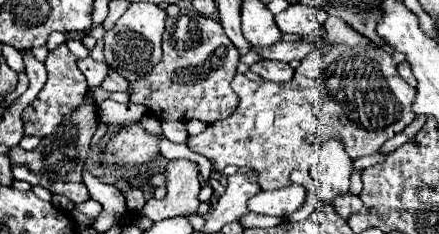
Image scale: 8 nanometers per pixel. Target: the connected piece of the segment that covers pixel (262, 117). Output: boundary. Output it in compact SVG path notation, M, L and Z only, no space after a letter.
M340 17L326 19L320 45L326 45L326 49L316 49L314 53L310 53L310 57L306 57L298 65L298 69L294 71L294 79L288 83L270 83L264 79L258 83L246 79L242 73L236 73L232 79L232 89L240 97L238 109L228 119L216 121L208 125L204 133L190 137L188 147L212 159L216 171L222 171L226 165L256 169L264 191L274 191L288 185L290 173L300 167L302 153L312 153L330 139L342 141L350 159L378 153L384 141L392 139L412 123L412 101L416 97L416 89L398 75L396 61L380 43L366 39L364 35L348 27Z

